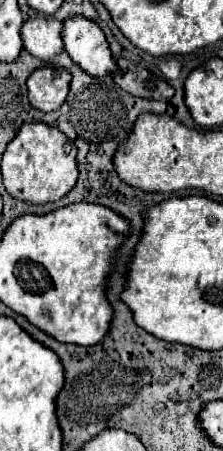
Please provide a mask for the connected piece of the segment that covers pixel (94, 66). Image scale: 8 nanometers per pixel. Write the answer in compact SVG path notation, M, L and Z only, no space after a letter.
M82 16L68 18L64 22L62 38L72 62L78 64L78 68L82 68L86 74L112 76L114 72L118 72L118 64L98 24Z

